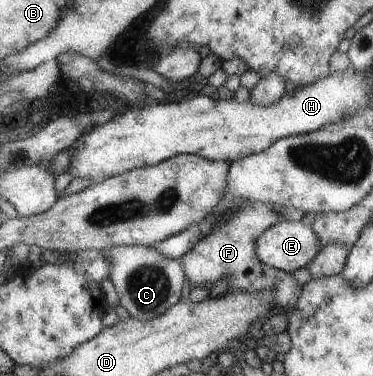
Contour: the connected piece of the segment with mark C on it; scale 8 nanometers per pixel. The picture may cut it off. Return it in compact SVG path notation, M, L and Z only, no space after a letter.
M116 245L101 250L107 264L107 278L111 280L119 298L119 305L130 317L139 321L156 318L185 296L185 278L177 259L162 256L154 247Z

